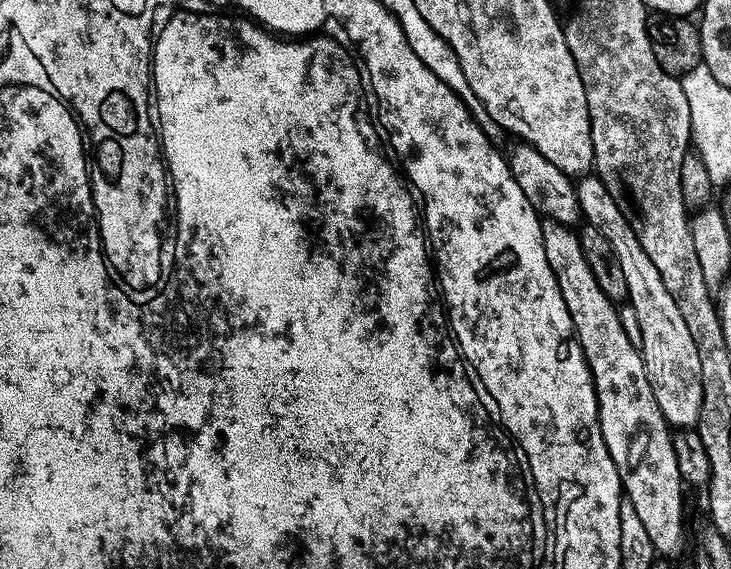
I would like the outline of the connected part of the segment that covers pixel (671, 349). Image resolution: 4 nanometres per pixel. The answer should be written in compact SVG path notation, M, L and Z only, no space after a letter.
M584 174L575 181L577 201L580 203L580 215L594 229L602 234L614 246L622 274L628 287L627 303L638 314L638 326L642 330L640 355L644 358L646 378L650 378L650 390L658 402L658 410L673 429L695 428L702 414L702 362L698 362L698 346L694 346L694 337L682 319L662 274L658 274L650 254L642 250L637 229L624 217L620 204L615 200L613 189L609 188L599 176Z

